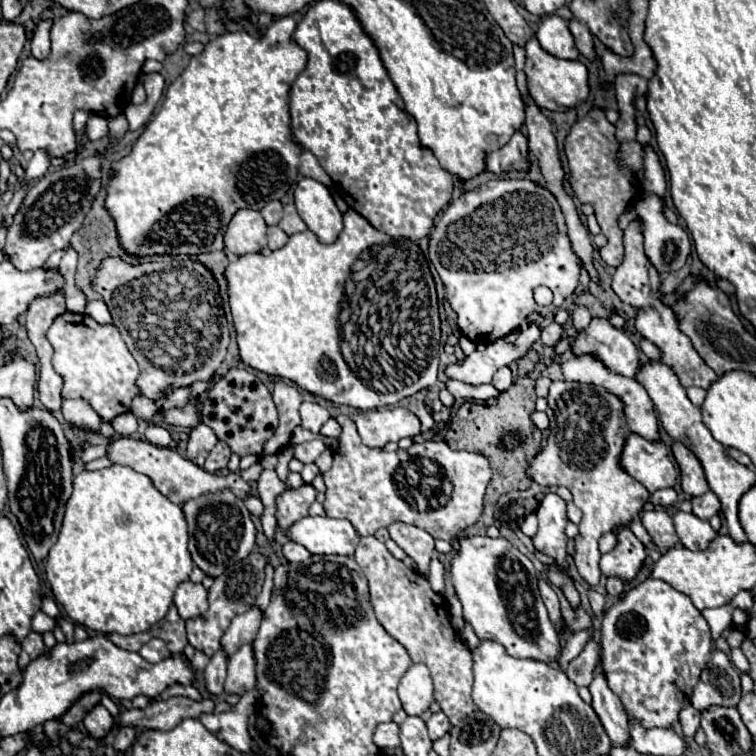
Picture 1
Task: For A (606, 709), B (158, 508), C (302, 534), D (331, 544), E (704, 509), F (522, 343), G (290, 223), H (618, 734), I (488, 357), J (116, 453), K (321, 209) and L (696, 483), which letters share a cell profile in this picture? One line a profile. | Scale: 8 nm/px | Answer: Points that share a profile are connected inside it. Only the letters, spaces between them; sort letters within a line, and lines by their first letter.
A H
B
C D
E
F I
G
J
K
L

